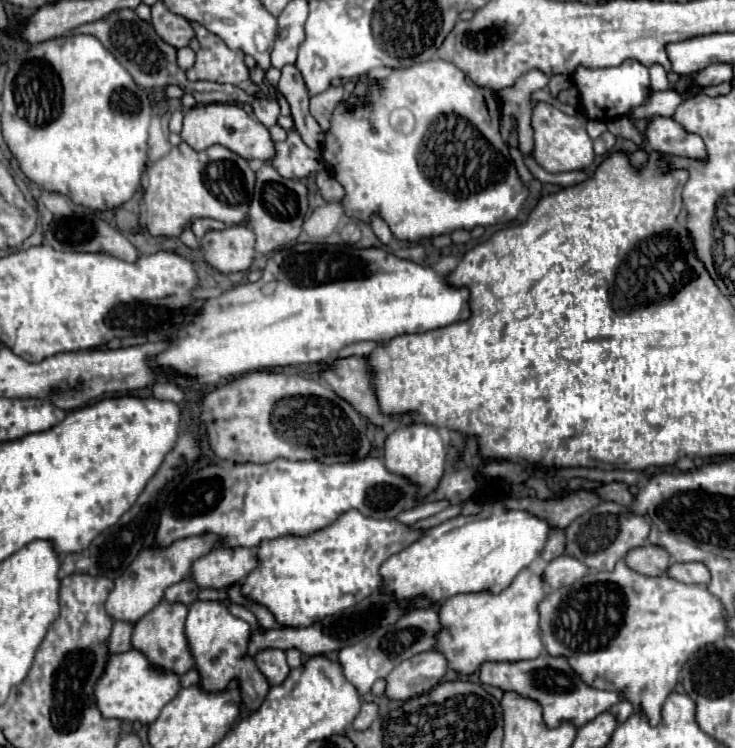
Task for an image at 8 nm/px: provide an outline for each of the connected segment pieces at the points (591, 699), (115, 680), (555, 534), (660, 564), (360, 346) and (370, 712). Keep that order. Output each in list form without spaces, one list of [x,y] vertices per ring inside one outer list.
[[[546,652],[534,660],[522,662],[486,662],[480,668],[480,682],[486,686],[496,686],[502,692],[518,692],[520,696],[538,700],[538,704],[542,704],[542,716],[548,728],[556,728],[562,724],[562,720],[570,720],[570,724],[580,728],[622,700],[622,696],[616,692],[604,692],[586,686],[568,666],[566,658],[552,658]]]
[[[128,650],[124,654],[110,656],[106,662],[106,672],[102,672],[98,684],[94,684],[94,696],[102,716],[128,722],[140,720],[142,724],[150,724],[158,718],[160,710],[180,692],[178,680],[180,676],[166,674],[150,666],[150,662],[138,650]]]
[[[552,528],[550,538],[546,542],[546,548],[542,552],[542,558],[546,562],[550,562],[550,560],[558,558],[562,552],[564,552],[564,532],[560,532],[560,528]]]
[[[644,544],[644,546],[632,548],[626,554],[624,562],[626,562],[628,568],[632,568],[638,574],[644,574],[644,576],[660,576],[660,574],[666,572],[666,568],[670,564],[670,556],[660,546]]]
[[[358,342],[342,348],[338,356],[368,356],[376,348],[376,342]]]
[[[364,702],[362,708],[360,708],[360,712],[358,712],[358,716],[356,716],[354,722],[352,722],[352,728],[354,728],[354,730],[366,730],[376,718],[378,718],[378,708],[376,708],[376,704]]]

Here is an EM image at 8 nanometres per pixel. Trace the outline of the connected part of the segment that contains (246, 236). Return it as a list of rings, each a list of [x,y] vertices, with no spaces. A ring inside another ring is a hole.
[[[230,226],[220,232],[206,232],[200,240],[200,248],[204,252],[206,262],[218,272],[242,272],[248,270],[254,260],[254,232],[248,226]]]

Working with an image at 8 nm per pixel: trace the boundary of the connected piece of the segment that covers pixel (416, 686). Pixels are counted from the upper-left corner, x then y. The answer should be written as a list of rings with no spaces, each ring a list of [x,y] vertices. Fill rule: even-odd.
[[[422,652],[396,666],[386,678],[388,700],[408,700],[432,690],[446,672],[446,658],[436,652]]]

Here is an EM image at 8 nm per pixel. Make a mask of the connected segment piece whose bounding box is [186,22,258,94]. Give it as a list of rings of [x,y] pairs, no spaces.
[[[192,22],[196,38],[200,42],[200,52],[196,54],[196,64],[186,72],[188,80],[208,80],[218,84],[234,84],[250,94],[258,90],[250,82],[248,68],[244,66],[244,52],[230,50],[216,34],[208,32],[204,26]]]

